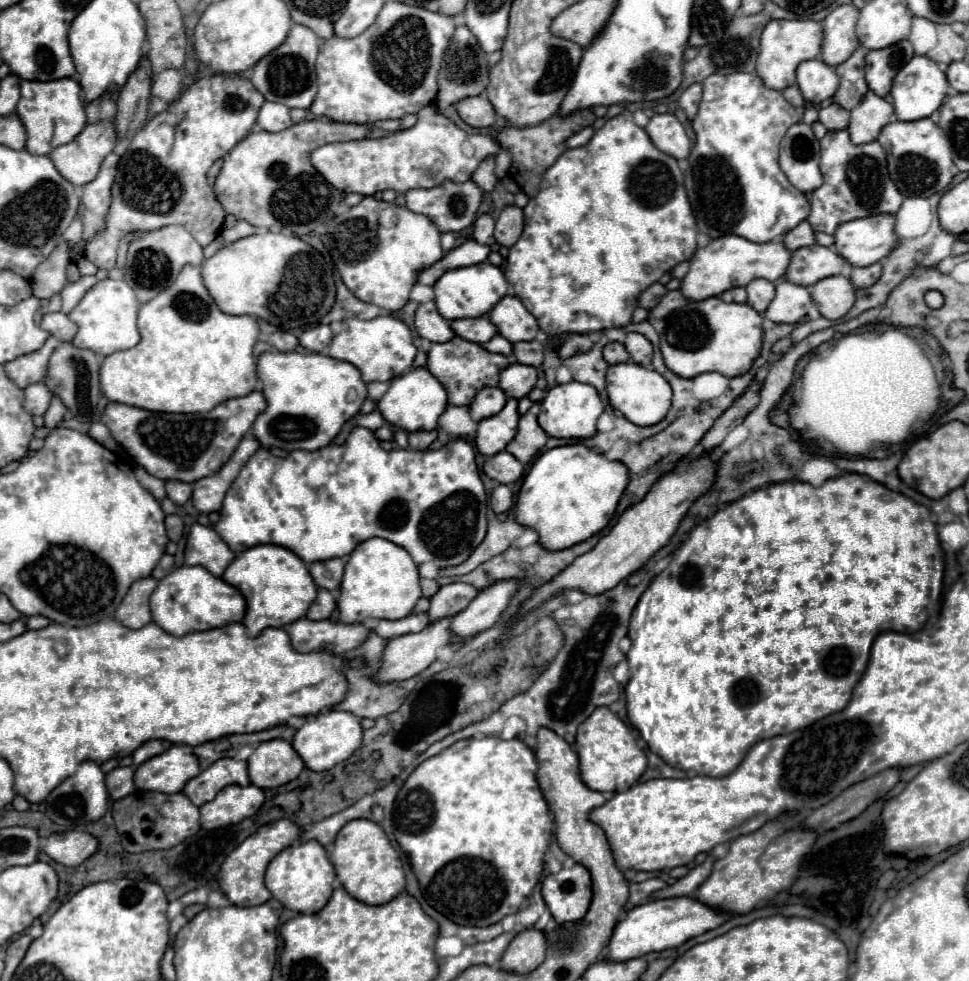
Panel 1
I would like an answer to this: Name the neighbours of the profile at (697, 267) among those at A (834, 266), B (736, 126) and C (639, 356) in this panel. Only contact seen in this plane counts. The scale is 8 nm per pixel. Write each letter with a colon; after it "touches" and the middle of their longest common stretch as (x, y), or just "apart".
A: touches (788, 264)
B: touches (746, 238)
C: apart

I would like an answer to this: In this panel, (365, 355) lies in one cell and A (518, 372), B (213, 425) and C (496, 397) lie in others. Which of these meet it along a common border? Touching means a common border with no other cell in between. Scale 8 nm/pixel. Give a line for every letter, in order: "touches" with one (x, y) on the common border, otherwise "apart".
A: apart
B: apart
C: apart

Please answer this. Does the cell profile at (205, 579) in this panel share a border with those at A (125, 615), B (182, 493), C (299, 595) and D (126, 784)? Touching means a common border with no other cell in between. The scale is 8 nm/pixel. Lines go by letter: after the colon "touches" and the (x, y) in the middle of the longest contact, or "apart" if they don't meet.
A: touches (149, 601)
B: apart
C: touches (240, 593)
D: apart

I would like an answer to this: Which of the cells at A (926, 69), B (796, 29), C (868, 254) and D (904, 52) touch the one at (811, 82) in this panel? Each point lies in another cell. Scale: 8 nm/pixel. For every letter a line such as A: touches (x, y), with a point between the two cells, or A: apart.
A: apart
B: touches (801, 63)
C: apart
D: apart

